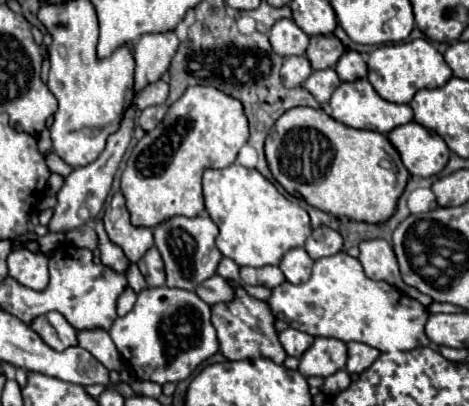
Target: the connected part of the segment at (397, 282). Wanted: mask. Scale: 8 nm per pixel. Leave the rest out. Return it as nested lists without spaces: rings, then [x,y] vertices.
[[[380,238],[378,240],[364,240],[364,242],[360,242],[358,248],[360,248],[358,260],[360,260],[360,264],[362,264],[368,278],[384,280],[384,282],[396,286],[398,290],[406,292],[408,296],[420,300],[424,306],[432,304],[432,298],[420,294],[418,290],[414,290],[414,288],[410,288],[402,282],[394,250],[386,240],[380,240]]]

